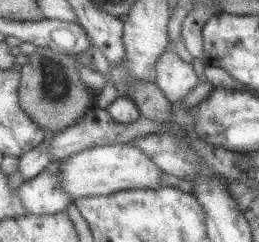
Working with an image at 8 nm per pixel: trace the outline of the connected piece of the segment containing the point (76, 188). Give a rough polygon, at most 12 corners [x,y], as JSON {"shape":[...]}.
{"shape":[[131,143],[96,146],[61,165],[72,203],[161,188],[163,168]]}

